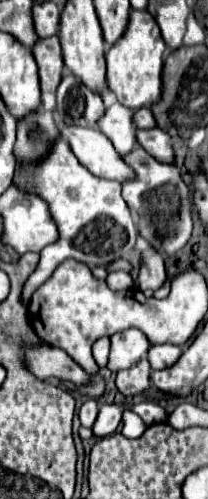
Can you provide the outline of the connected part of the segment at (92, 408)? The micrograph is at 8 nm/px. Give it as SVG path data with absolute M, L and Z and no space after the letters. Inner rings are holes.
M96 399L84 401L82 407L80 407L78 417L80 417L80 421L82 421L84 427L92 427L94 421L96 421L96 417L98 417L98 401Z

